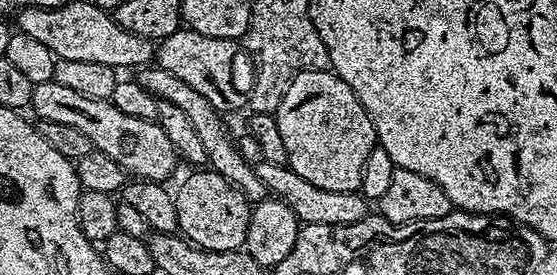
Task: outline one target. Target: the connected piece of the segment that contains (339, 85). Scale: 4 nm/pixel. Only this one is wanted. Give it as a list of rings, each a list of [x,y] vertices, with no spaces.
[[[328,68],[304,70],[286,88],[286,96],[282,96],[282,104],[278,104],[275,112],[278,132],[282,136],[282,145],[286,148],[287,166],[302,180],[310,180],[310,184],[318,184],[318,188],[326,188],[326,192],[357,192],[362,184],[362,168],[366,168],[366,158],[378,145],[376,129],[358,96],[335,72]]]

